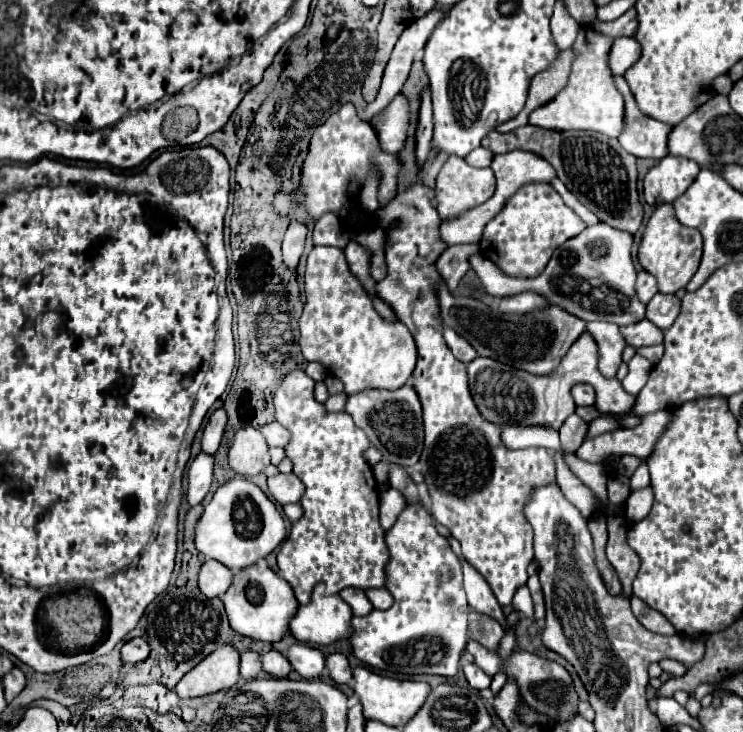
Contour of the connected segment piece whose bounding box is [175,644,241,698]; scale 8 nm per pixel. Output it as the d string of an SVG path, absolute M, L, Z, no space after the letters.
M225 644L223 648L211 652L211 656L207 656L207 660L197 664L191 672L187 672L175 686L175 692L179 698L199 698L219 690L229 690L239 680L239 652Z

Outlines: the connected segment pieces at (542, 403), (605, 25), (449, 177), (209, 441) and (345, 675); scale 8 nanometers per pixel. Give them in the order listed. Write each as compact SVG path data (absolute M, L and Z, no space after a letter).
M583 332L573 346L569 348L567 356L561 360L559 370L555 370L549 376L533 376L525 370L517 370L511 366L505 366L493 358L481 358L477 356L473 362L469 362L469 388L471 396L483 412L483 416L495 424L551 424L555 430L561 428L565 418L573 414L573 398L571 398L571 386L577 382L590 382L596 391L595 407L601 414L615 414L615 412L627 412L631 408L631 400L635 396L627 394L619 380L605 380L597 370L599 360L599 346L595 346L595 338L587 332Z
M627 10L621 18L613 20L613 22L601 22L599 18L595 18L591 22L593 28L599 30L599 34L603 36L613 36L613 38L619 38L619 36L633 36L635 34L635 10Z
M449 156L449 160L439 170L437 182L435 182L435 200L437 200L437 214L441 222L461 218L471 208L487 202L495 192L495 176L490 167L471 168L463 158Z
M217 408L211 414L211 418L205 426L205 432L203 432L203 440L201 440L203 452L207 452L207 454L217 452L221 438L223 438L223 432L225 432L225 426L227 426L227 412L225 412L225 408Z
M331 654L331 656L327 656L327 668L329 668L331 678L337 684L349 684L353 680L353 670L349 666L347 656L343 656L343 654Z

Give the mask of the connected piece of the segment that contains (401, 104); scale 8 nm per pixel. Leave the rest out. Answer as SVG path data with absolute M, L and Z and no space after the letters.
M399 92L381 112L377 112L373 118L373 128L379 134L381 148L387 152L397 152L407 142L407 132L411 124L411 110L409 110L409 98Z

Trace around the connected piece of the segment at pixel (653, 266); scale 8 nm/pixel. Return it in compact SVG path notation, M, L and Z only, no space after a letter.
M661 204L647 222L639 246L639 262L647 272L655 274L659 282L659 292L675 294L677 290L685 288L691 276L695 274L695 268L699 266L701 260L701 250L703 250L701 234L695 228L687 228L677 220L673 204Z

